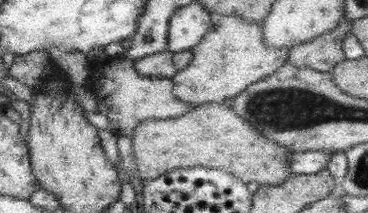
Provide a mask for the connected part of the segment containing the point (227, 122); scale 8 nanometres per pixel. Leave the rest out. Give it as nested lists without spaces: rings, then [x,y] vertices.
[[[222,104],[198,105],[174,119],[140,122],[130,139],[136,164],[136,174],[131,180],[138,187],[164,173],[196,166],[227,171],[245,183],[257,182],[259,185],[278,186],[291,176],[287,159],[292,153],[264,138],[250,123]]]

